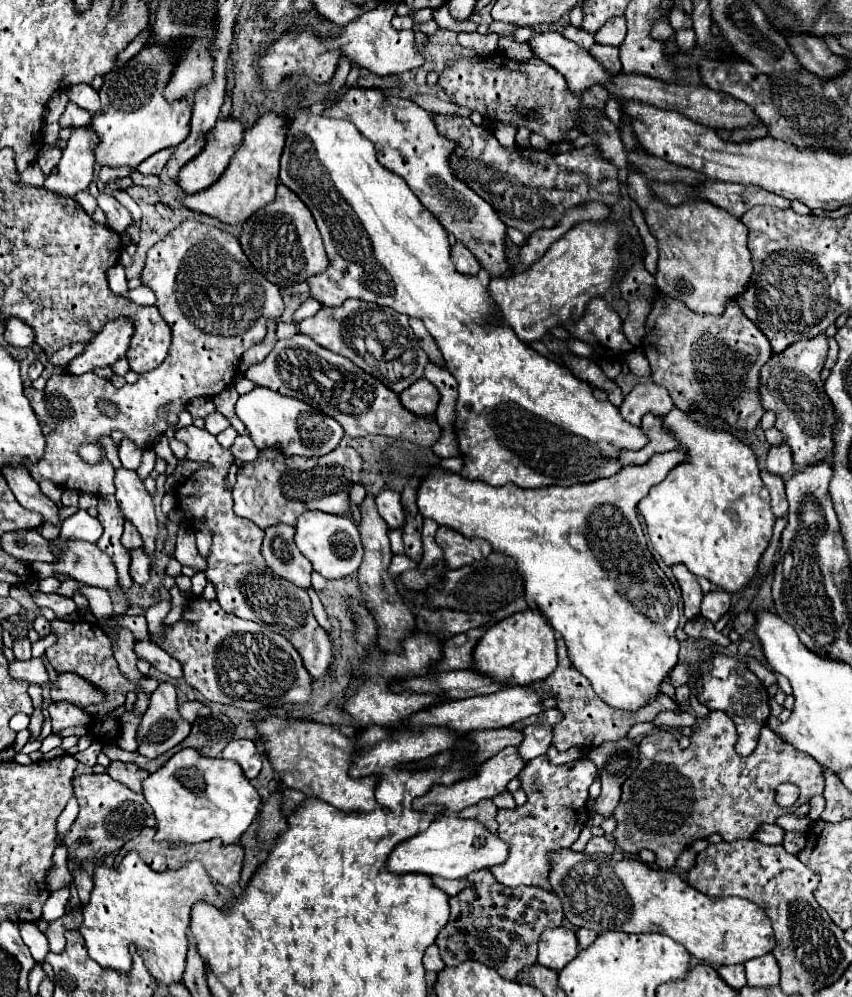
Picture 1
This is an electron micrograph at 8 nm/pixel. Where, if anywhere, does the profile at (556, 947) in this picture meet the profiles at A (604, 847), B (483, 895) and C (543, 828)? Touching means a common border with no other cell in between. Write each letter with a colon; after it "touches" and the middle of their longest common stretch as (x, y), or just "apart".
A: apart
B: touches (539, 939)
C: apart

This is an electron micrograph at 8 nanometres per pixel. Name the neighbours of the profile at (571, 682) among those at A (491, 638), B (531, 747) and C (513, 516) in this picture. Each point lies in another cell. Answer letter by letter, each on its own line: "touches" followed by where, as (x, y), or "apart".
A: touches (555, 667)
B: touches (553, 735)
C: touches (594, 690)

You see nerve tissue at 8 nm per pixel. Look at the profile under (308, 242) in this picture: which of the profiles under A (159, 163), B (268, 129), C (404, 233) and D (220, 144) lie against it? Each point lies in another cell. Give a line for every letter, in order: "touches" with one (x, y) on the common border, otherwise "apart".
A: apart
B: touches (263, 206)
C: touches (315, 224)
D: apart

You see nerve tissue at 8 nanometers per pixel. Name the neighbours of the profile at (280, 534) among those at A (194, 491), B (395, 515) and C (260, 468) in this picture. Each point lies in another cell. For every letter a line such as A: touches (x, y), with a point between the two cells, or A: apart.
A: touches (274, 571)
B: apart
C: touches (279, 523)

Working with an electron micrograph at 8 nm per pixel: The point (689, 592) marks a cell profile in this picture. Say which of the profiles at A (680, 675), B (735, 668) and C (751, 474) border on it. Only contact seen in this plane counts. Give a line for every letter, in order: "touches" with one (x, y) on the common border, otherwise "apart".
A: apart
B: apart
C: touches (686, 567)

